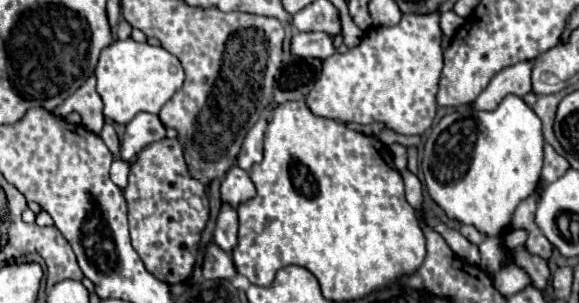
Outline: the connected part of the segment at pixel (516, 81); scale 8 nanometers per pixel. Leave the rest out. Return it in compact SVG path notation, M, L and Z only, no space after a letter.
M522 61L502 69L498 75L492 77L488 87L474 99L472 109L496 109L496 105L508 93L516 97L524 97L526 93L530 93L530 69L532 61Z

